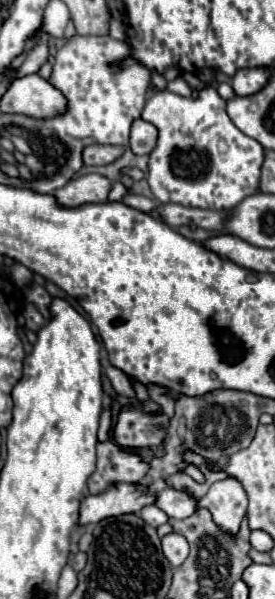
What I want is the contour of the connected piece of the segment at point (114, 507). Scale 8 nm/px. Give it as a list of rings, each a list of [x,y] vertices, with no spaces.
[[[115,483],[109,491],[101,495],[89,495],[81,501],[79,523],[99,523],[105,517],[115,517],[123,513],[137,513],[141,507],[155,503],[155,495],[147,493],[145,487]]]

